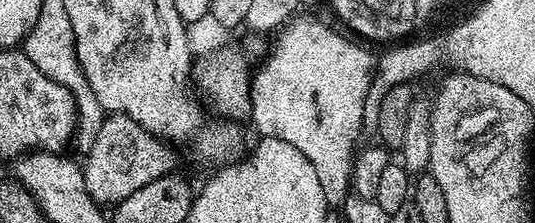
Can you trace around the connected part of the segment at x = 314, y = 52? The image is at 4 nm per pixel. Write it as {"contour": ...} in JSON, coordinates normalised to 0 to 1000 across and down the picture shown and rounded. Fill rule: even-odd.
{"contour":[[[576,76],[563,94],[550,90],[540,108],[535,108],[518,157],[521,161],[514,211],[508,220],[503,256],[497,265],[495,287],[490,291],[488,314],[475,323],[475,336],[467,350],[467,417],[471,426],[471,498],[467,507],[467,538],[473,543],[479,578],[484,587],[482,601],[493,614],[507,614],[527,623],[527,632],[540,641],[548,659],[564,677],[566,695],[574,700],[574,713],[581,722],[589,749],[589,776],[596,798],[596,821],[604,834],[606,892],[609,915],[619,928],[634,928],[643,915],[647,883],[656,848],[658,825],[658,767],[660,767],[660,717],[664,709],[669,623],[673,596],[679,596],[680,561],[679,534],[679,484],[680,448],[686,435],[686,404],[693,381],[693,354],[697,350],[697,318],[703,291],[703,260],[692,215],[675,211],[664,188],[647,184],[637,157],[617,139],[607,112],[596,108],[587,81]]]}

